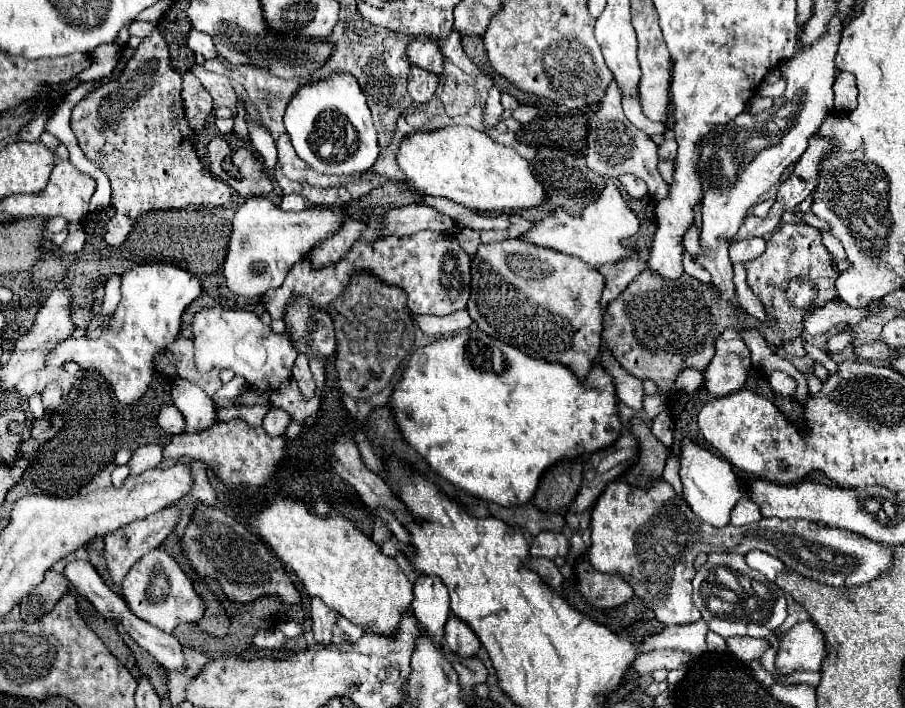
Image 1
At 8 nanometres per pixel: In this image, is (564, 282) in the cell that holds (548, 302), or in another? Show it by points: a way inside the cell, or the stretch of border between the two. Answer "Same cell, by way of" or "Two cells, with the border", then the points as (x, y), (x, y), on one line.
Same cell, by way of (553, 292)

